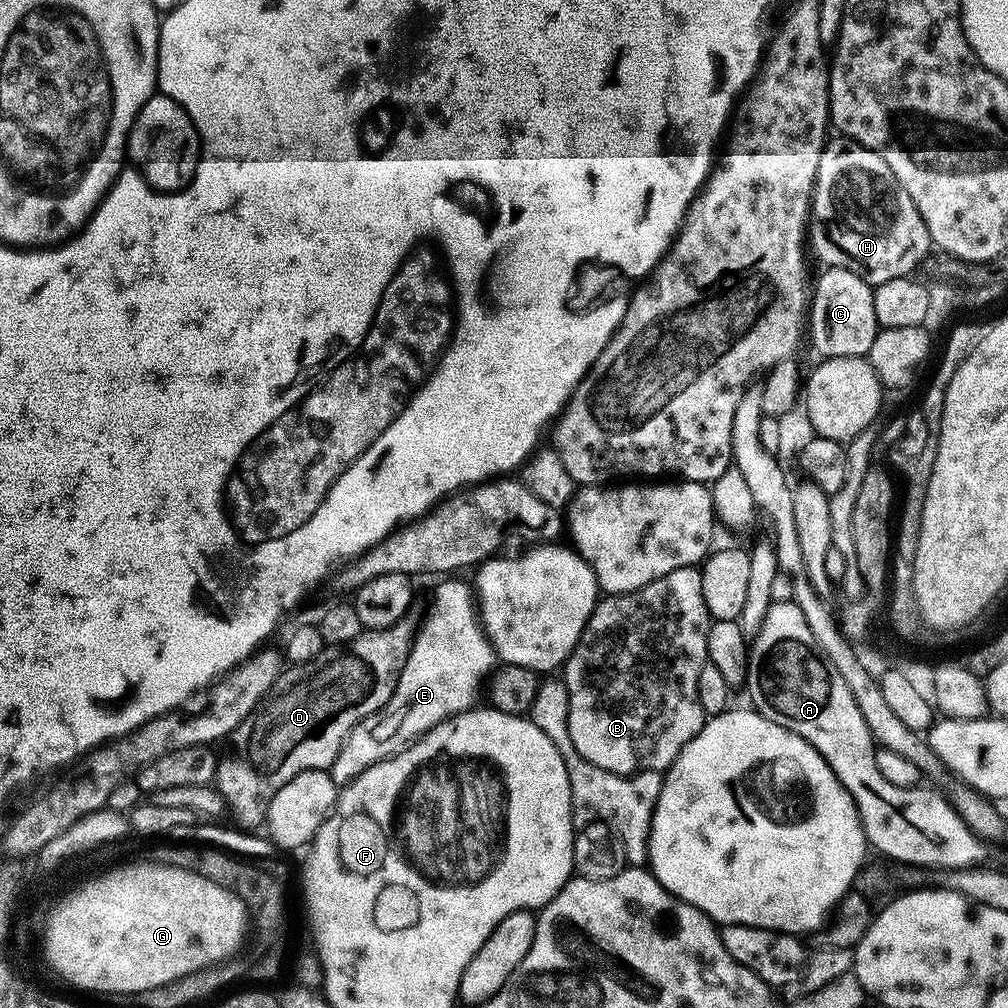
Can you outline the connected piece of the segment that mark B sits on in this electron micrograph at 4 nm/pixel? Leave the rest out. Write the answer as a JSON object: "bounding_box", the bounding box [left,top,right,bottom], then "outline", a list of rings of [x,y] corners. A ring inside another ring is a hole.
{"bounding_box":[562,566,709,776],"outline":[[[696,566],[679,568],[662,578],[651,580],[637,592],[618,592],[597,599],[596,609],[590,614],[574,650],[562,665],[562,679],[570,698],[570,714],[568,715],[570,742],[574,742],[574,750],[578,750],[578,754],[582,754],[586,762],[618,776],[635,776],[637,772],[663,773],[675,762],[682,746],[686,746],[686,742],[690,742],[690,738],[694,738],[702,730],[706,719],[702,706],[698,702],[698,674],[702,671],[702,666],[708,663],[709,623],[706,598],[702,598],[700,568]]]}

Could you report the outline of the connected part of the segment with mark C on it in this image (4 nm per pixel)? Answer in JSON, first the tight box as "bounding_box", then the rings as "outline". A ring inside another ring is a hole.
{"bounding_box":[806,268,878,357],"outline":[[[841,268],[823,269],[820,277],[815,277],[814,289],[810,294],[810,315],[806,328],[812,332],[812,344],[821,357],[863,356],[867,357],[870,346],[878,331],[874,314],[873,285],[867,284],[858,274]]]}

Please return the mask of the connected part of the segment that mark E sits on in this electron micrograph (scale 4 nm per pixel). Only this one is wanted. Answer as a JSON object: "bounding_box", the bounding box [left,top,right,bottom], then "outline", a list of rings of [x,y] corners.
{"bounding_box":[330,578,498,786],"outline":[[[456,578],[441,579],[444,581],[437,586],[428,608],[429,616],[411,637],[408,655],[394,680],[392,696],[377,712],[358,721],[344,740],[342,750],[338,750],[338,758],[334,758],[330,769],[332,781],[338,786],[349,784],[362,770],[417,743],[442,721],[477,707],[480,687],[484,679],[486,684],[493,675],[498,657],[478,619],[469,581],[467,584],[452,579]]]}

